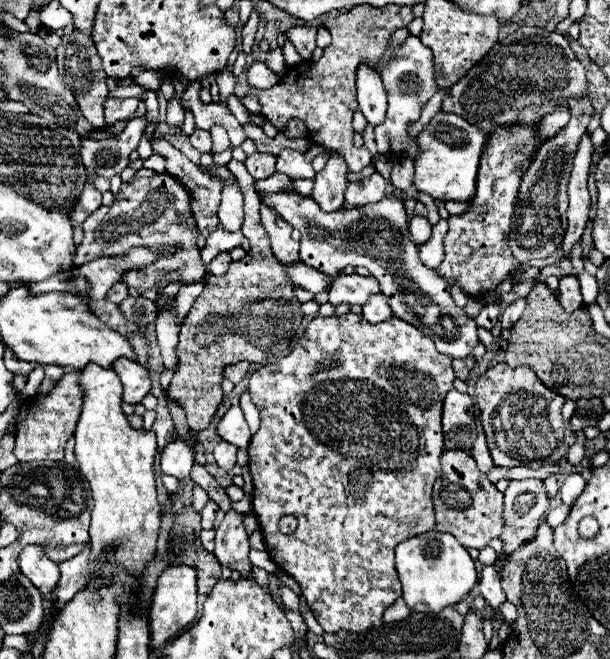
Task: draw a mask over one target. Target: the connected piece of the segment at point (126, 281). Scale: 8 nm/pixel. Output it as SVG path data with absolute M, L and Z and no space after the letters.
M141 167L131 183L123 183L119 193L115 195L113 205L99 207L89 219L83 223L83 241L77 247L77 255L73 265L83 265L103 255L121 257L127 255L131 249L149 247L153 253L159 255L157 261L145 267L123 271L121 283L127 287L143 289L163 289L171 283L193 285L199 283L206 274L206 268L201 259L201 249L197 245L199 227L191 213L193 197L189 189L171 173L157 173L151 169Z

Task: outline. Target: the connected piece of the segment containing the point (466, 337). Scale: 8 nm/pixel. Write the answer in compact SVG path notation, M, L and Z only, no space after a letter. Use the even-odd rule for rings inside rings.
M273 193L273 195L263 195L261 199L269 207L273 207L287 223L291 223L295 229L301 231L301 243L303 243L301 259L307 265L331 277L339 269L345 269L349 265L367 267L369 273L379 281L381 293L387 297L393 315L415 325L425 335L429 335L435 341L439 353L445 353L453 359L465 359L479 345L475 319L467 317L463 309L453 303L449 295L449 283L421 263L417 255L417 245L409 237L409 225L407 225L403 201L395 199L393 195L387 195L379 203L359 207L353 211L353 215L349 215L349 211L333 211L333 213L321 211L321 207L317 207L317 203L311 197L301 197L295 193ZM375 231L379 231L379 235ZM411 285L413 285L413 293L409 291ZM423 297L429 299L429 303L437 305L441 309L441 315L447 313L455 321L453 323L455 327L445 329L437 323L435 325L423 323L423 315L425 315Z

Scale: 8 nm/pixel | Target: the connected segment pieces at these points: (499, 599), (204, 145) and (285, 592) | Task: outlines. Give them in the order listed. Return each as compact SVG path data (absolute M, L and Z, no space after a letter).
M485 565L481 571L481 579L479 579L479 593L489 601L489 605L493 609L497 609L503 601L505 601L505 593L501 589L501 577L499 577L499 567L493 565Z
M195 129L193 135L189 137L189 141L191 141L191 145L193 145L197 151L201 151L201 153L211 151L211 133L205 131L205 129Z
M281 585L281 597L283 597L285 607L289 607L291 611L295 611L295 613L299 613L299 615L301 615L301 609L299 609L299 597L297 597L291 589L287 589L287 587L283 587L283 585Z

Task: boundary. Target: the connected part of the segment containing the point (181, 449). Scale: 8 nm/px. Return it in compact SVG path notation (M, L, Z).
M171 441L161 455L161 469L167 475L173 475L177 479L185 479L191 473L193 467L193 451L183 441Z

